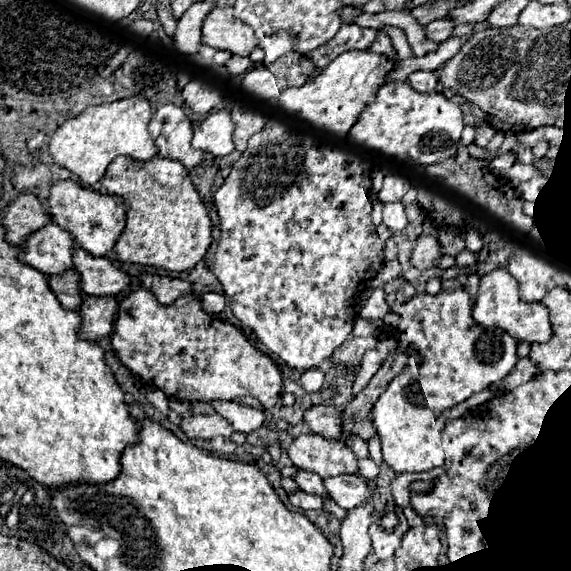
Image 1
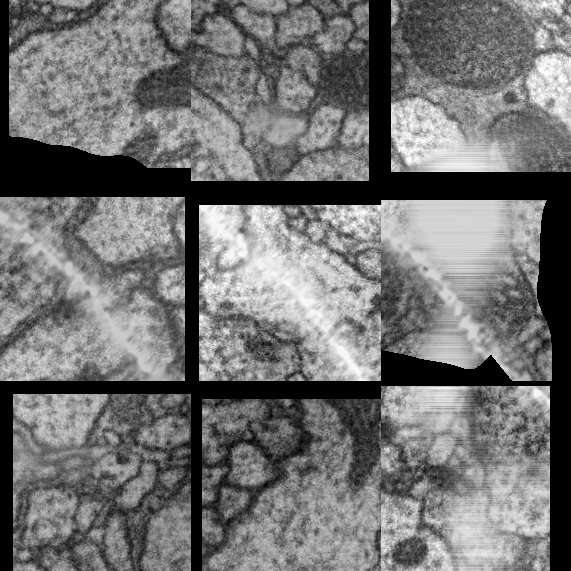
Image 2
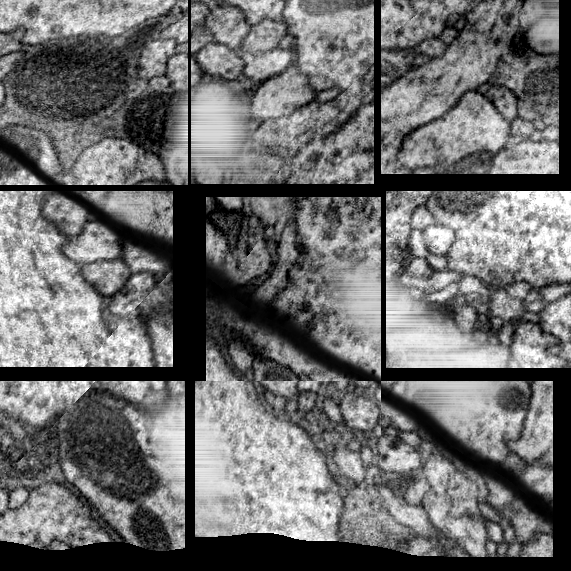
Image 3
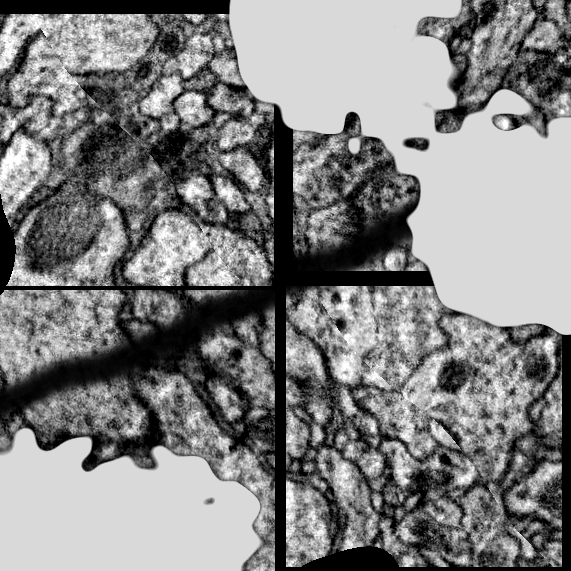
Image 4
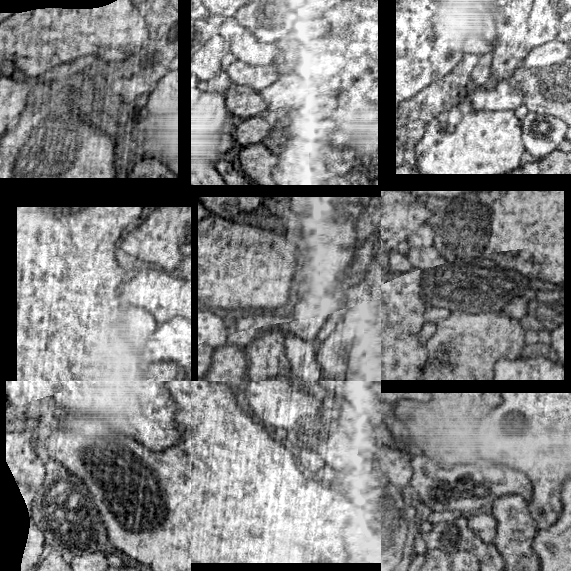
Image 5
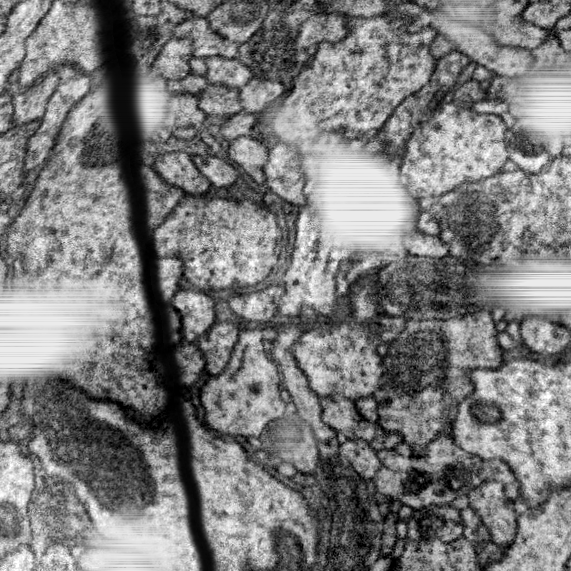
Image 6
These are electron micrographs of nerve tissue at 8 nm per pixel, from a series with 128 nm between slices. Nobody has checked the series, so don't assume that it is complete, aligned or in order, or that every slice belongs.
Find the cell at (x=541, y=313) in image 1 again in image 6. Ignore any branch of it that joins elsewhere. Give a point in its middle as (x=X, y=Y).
(x=542, y=336)

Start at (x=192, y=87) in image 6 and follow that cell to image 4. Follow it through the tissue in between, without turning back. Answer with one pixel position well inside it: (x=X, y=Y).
(x=205, y=81)

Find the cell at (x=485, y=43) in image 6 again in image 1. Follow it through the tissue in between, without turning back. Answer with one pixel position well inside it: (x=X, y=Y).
(x=535, y=16)

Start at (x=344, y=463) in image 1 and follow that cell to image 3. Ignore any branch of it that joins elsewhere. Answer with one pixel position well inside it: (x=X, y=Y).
(x=359, y=413)

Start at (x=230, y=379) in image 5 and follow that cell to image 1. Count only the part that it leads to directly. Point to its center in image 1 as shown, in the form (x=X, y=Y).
(x=99, y=313)

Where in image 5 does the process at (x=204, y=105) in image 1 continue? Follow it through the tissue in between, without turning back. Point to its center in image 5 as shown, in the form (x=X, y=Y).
(x=257, y=162)

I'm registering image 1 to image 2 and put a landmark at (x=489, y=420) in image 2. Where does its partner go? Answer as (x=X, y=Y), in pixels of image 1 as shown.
(x=359, y=247)

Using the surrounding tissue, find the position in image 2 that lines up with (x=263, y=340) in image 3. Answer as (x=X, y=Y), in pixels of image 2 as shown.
(x=90, y=356)

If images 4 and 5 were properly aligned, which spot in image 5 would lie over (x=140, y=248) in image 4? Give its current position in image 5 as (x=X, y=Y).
(x=135, y=221)

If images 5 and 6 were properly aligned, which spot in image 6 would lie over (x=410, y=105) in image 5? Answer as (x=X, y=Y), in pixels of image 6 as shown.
(x=388, y=115)

